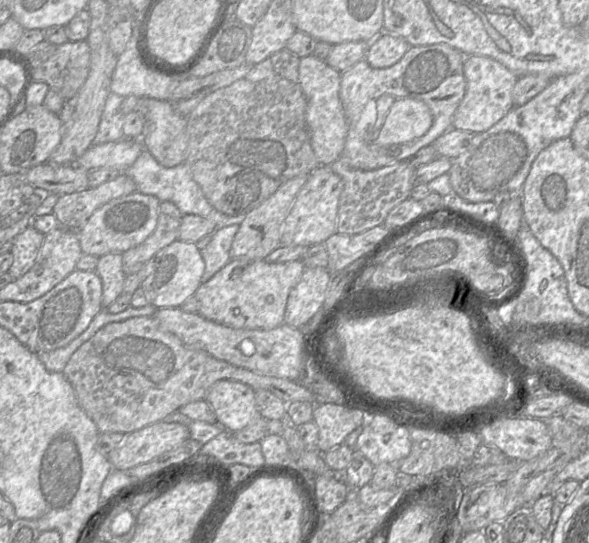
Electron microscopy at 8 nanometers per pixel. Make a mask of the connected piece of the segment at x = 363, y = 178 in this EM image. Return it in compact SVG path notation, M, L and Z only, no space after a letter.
M340 156L329 167L343 180L337 211L337 233L340 234L358 234L382 225L390 210L409 198L415 186L417 168L409 160L374 170L360 170L347 165Z

